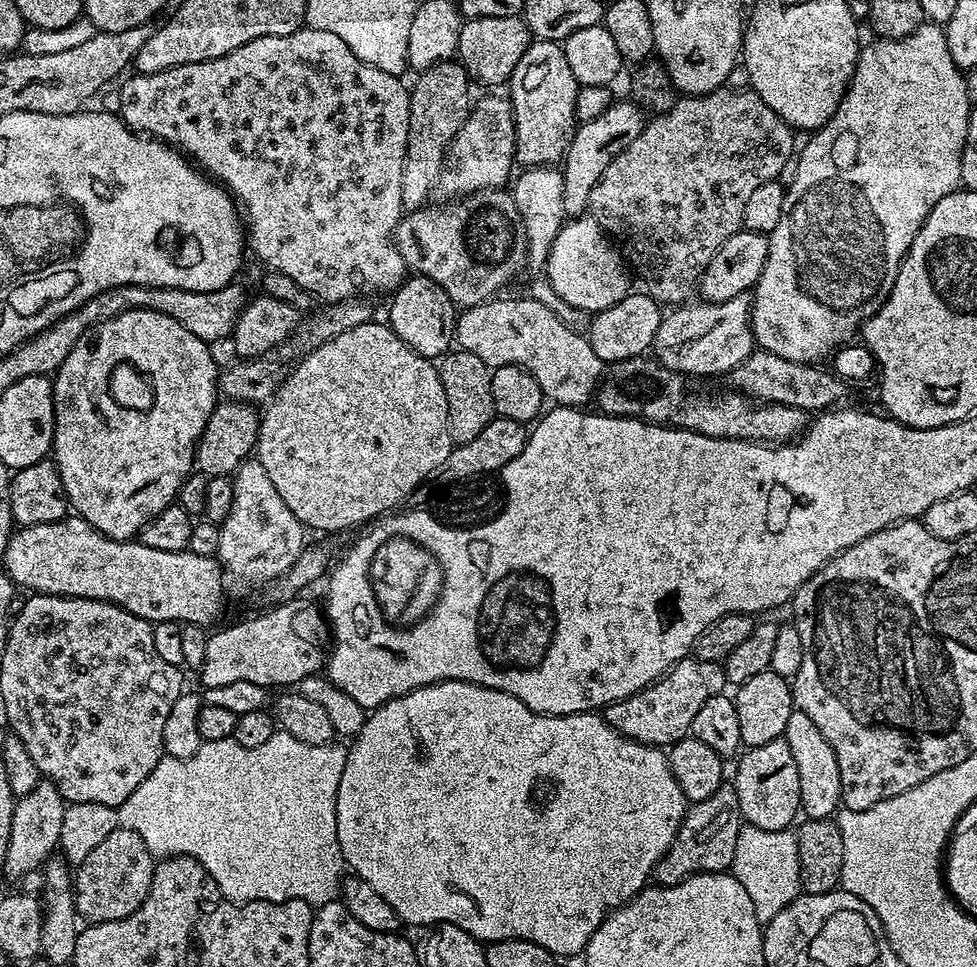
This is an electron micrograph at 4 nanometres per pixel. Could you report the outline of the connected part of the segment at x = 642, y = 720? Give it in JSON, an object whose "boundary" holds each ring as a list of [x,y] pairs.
{"boundary":[[[685,658],[677,662],[674,667],[668,669],[649,688],[643,688],[641,692],[630,694],[625,700],[619,700],[608,705],[607,708],[603,709],[602,715],[612,729],[616,732],[621,732],[626,738],[636,740],[640,744],[671,746],[676,741],[685,739],[691,733],[694,714],[698,714],[698,709],[709,698],[721,695],[725,688],[723,663],[715,664],[714,662],[702,662],[695,658]]]}

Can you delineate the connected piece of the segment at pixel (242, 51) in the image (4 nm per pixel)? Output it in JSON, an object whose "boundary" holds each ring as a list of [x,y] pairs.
{"boundary":[[[305,26],[294,34],[254,38],[254,42],[246,42],[246,46],[238,46],[238,50],[222,58],[174,66],[170,70],[162,70],[149,76],[129,75],[120,88],[118,115],[132,131],[162,140],[187,154],[216,183],[224,185],[232,193],[232,198],[242,209],[242,216],[246,221],[247,247],[251,255],[253,252],[261,260],[259,263],[265,269],[286,274],[317,301],[343,302],[372,298],[368,296],[375,292],[391,294],[404,283],[410,272],[406,262],[398,254],[394,239],[400,217],[406,212],[402,202],[402,166],[410,130],[410,88],[402,81],[404,80],[400,76],[388,74],[356,57],[350,46],[336,34]]]}

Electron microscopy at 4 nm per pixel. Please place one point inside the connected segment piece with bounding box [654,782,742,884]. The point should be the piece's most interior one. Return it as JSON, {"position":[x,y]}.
{"position":[705,842]}

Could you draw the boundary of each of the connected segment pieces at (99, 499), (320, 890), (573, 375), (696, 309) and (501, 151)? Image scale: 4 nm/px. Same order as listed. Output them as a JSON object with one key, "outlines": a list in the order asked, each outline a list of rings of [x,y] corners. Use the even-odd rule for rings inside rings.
{"outlines":[[[[131,308],[110,318],[99,320],[94,326],[74,342],[74,350],[66,354],[66,362],[51,377],[52,397],[54,398],[54,438],[52,439],[51,459],[58,474],[62,478],[62,486],[68,495],[71,511],[90,522],[92,528],[112,540],[132,540],[139,537],[143,529],[156,516],[174,504],[178,490],[189,472],[193,471],[196,458],[196,443],[200,441],[202,430],[216,409],[218,403],[218,369],[210,354],[208,344],[199,340],[186,326],[174,322],[174,318],[166,318],[166,314],[158,314],[154,310]]],[[[277,730],[263,746],[257,748],[243,748],[238,746],[234,739],[206,740],[195,749],[192,757],[176,758],[166,754],[154,766],[154,770],[115,809],[119,827],[126,830],[134,830],[138,838],[142,838],[148,847],[148,853],[154,858],[167,858],[170,856],[192,856],[214,878],[214,882],[222,890],[227,900],[235,900],[238,904],[246,904],[250,900],[265,900],[266,902],[286,902],[287,900],[305,900],[308,904],[319,906],[337,899],[342,892],[342,877],[346,872],[344,855],[340,853],[338,846],[338,826],[336,825],[336,795],[338,794],[338,782],[342,782],[342,770],[346,766],[348,753],[343,743],[329,742],[327,744],[307,744],[298,742],[290,733]]],[[[531,298],[500,299],[463,309],[456,322],[455,343],[465,352],[478,354],[491,369],[507,364],[525,368],[553,405],[565,408],[587,405],[584,403],[593,399],[606,371],[604,360],[594,354],[587,335],[575,332],[542,302]]],[[[747,295],[726,302],[709,304],[685,303],[665,311],[660,318],[658,334],[654,334],[651,355],[662,366],[691,376],[720,376],[731,374],[754,351],[752,339],[752,310]]],[[[484,96],[477,104],[475,101],[466,122],[452,140],[438,185],[439,191],[444,191],[448,198],[468,196],[487,188],[503,189],[509,183],[516,159],[516,123],[511,99],[501,96]]]]}

